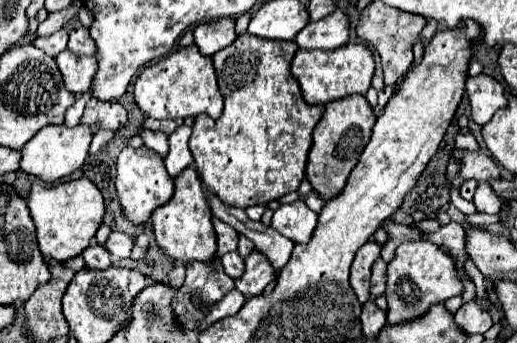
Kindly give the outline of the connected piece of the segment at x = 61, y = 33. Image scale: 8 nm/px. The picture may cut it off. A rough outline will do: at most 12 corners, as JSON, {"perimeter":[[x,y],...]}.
{"perimeter":[[67,30],[41,36],[35,46],[55,58],[67,48]]}

